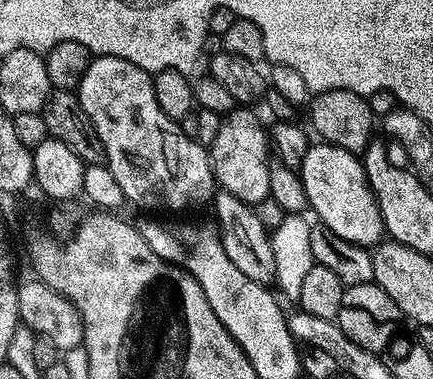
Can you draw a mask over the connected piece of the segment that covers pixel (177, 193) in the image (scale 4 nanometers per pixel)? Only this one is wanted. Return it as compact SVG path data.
M98 55L86 69L78 94L86 117L94 121L94 129L102 137L106 165L118 185L122 185L129 204L184 211L187 207L202 206L217 194L209 148L186 137L179 122L162 113L149 72L130 65L130 61L122 61L122 57Z

